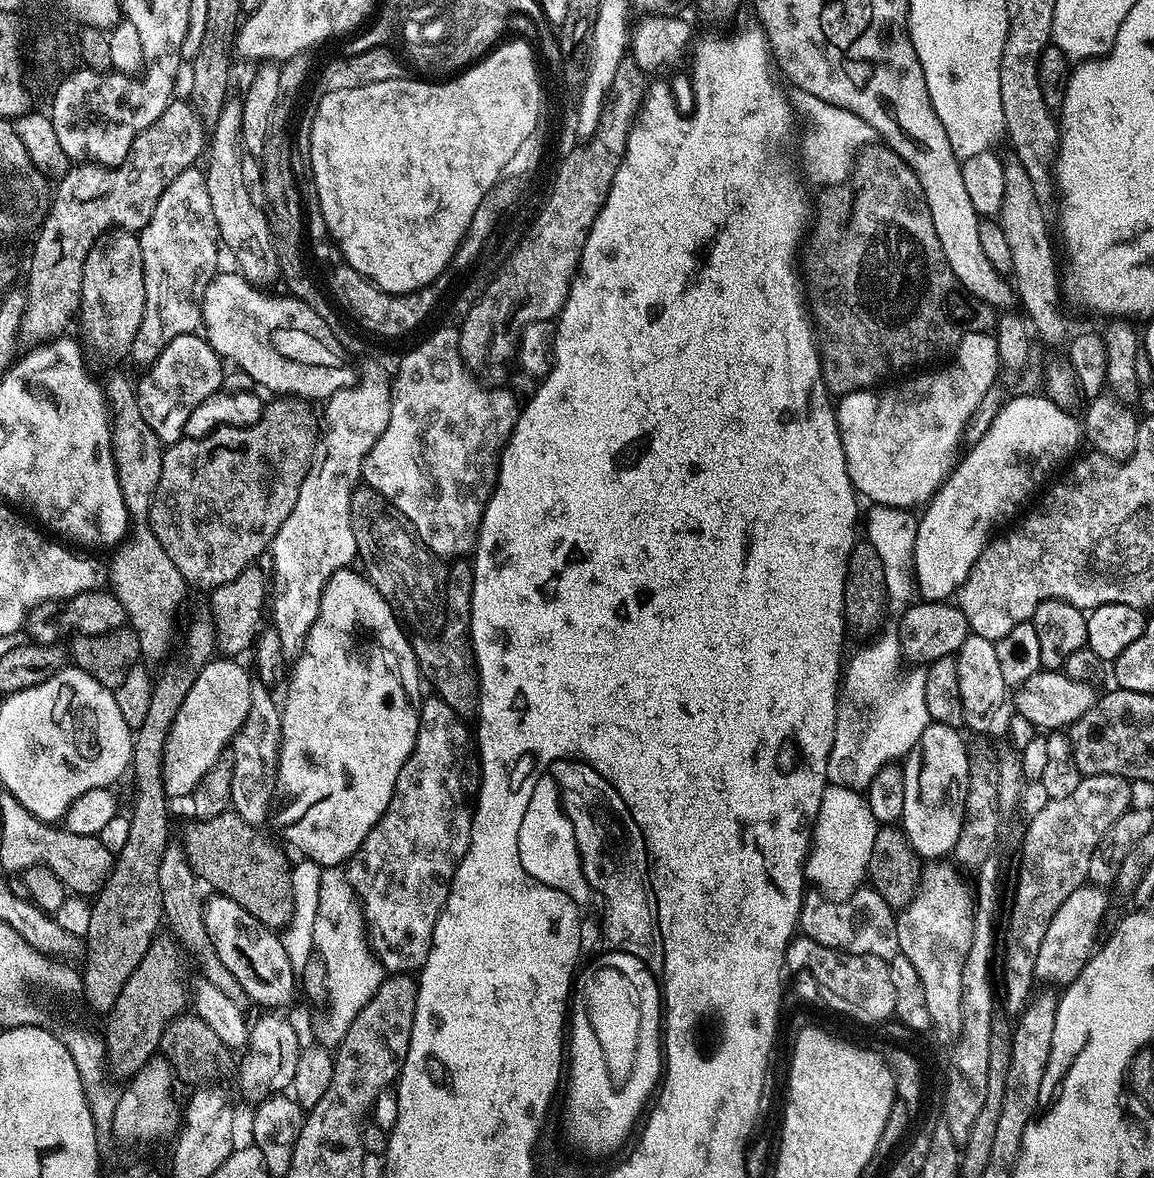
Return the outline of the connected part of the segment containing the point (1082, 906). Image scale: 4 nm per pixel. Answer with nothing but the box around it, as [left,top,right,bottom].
[1036,882,1108,986]

